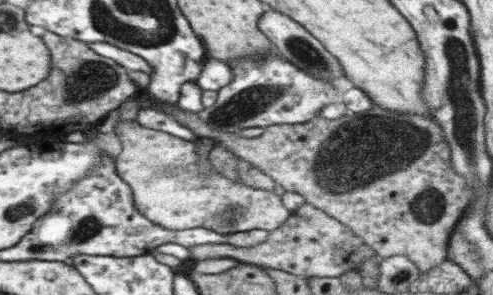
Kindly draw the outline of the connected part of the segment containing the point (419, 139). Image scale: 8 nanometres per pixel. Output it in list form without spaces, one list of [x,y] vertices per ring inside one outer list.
[[[143,91],[143,97],[141,100],[147,103],[149,107],[161,110],[165,114],[170,114],[172,118],[178,120],[181,124],[188,126],[190,130],[196,134],[197,138],[211,138],[215,141],[216,145],[222,145],[223,147],[228,148],[231,152],[237,155],[239,159],[243,159],[248,163],[251,163],[253,167],[257,167],[257,169],[266,175],[271,176],[271,178],[276,181],[276,184],[281,185],[286,191],[300,194],[306,200],[307,204],[312,205],[316,209],[321,209],[324,213],[328,213],[331,217],[335,217],[341,224],[349,225],[349,228],[353,228],[353,232],[356,232],[357,236],[361,236],[361,238],[365,240],[365,244],[369,244],[380,258],[389,258],[396,254],[405,254],[408,259],[412,260],[417,265],[417,268],[420,269],[420,276],[424,276],[424,274],[428,274],[432,268],[440,266],[443,260],[448,257],[447,238],[451,236],[451,232],[453,232],[453,228],[455,228],[457,220],[461,218],[463,210],[468,208],[470,198],[472,198],[472,192],[470,191],[470,186],[466,183],[466,180],[463,177],[457,176],[455,174],[455,170],[451,168],[452,148],[446,141],[444,130],[440,127],[440,124],[437,124],[433,120],[433,118],[429,119],[424,116],[419,116],[418,114],[407,114],[406,112],[393,112],[386,108],[385,112],[383,112],[381,107],[373,105],[373,107],[369,110],[349,113],[348,115],[335,120],[329,120],[320,115],[308,120],[308,122],[304,122],[303,124],[273,124],[271,126],[265,126],[261,136],[252,139],[245,137],[241,141],[235,133],[213,130],[211,126],[207,126],[207,124],[205,124],[205,121],[202,118],[199,118],[197,113],[183,110],[176,104],[163,104],[154,101],[148,96],[146,91]]]

